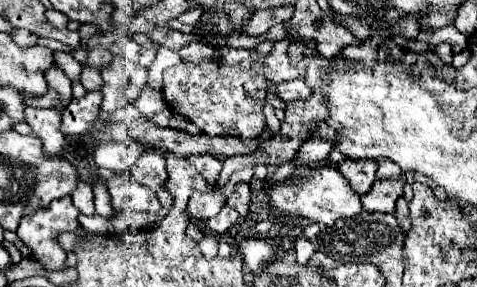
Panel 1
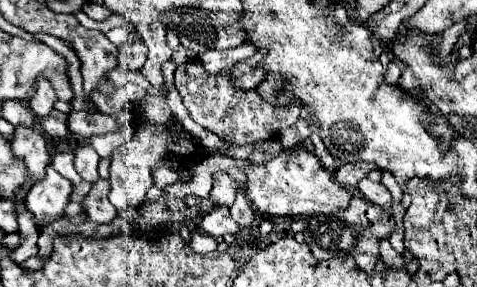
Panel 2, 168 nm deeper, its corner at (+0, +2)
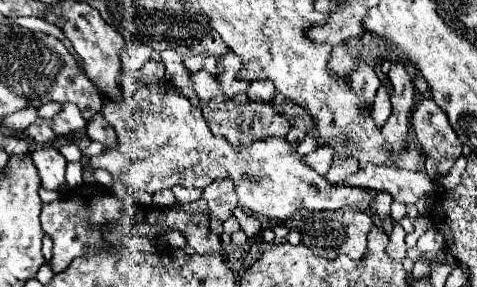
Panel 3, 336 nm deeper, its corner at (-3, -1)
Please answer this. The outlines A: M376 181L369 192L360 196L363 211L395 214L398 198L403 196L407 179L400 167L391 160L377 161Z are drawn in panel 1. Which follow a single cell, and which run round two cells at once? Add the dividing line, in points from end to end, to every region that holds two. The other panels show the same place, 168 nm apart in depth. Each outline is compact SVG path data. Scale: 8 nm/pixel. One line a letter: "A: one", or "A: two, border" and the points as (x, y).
A: two, border (403, 175), (390, 179), (376, 179)

